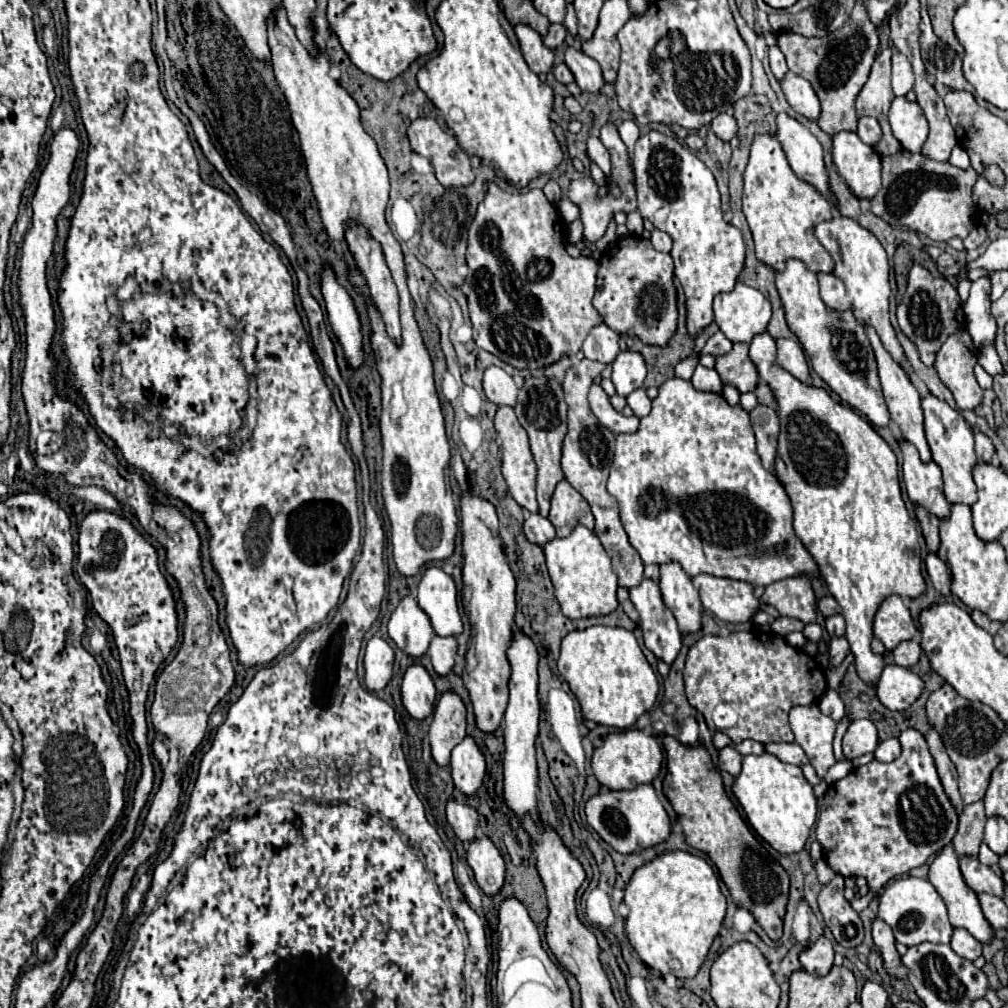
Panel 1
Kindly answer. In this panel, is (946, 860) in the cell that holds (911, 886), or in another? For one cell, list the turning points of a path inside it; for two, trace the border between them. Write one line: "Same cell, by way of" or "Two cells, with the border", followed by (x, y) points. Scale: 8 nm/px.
Two cells, with the border (927, 878), (945, 902), (949, 921), (954, 928)

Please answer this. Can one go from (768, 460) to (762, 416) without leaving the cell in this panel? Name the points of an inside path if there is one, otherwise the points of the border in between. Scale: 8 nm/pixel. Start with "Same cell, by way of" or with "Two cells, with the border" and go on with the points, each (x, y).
Same cell, by way of (762, 438)

